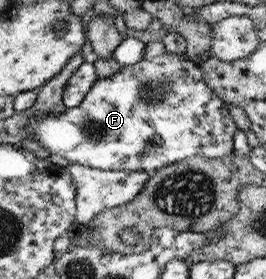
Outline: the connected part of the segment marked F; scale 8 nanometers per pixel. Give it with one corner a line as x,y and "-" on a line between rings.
161,39
151,42
146,49
146,60
142,60
140,64
124,65
123,69
114,76
99,79
91,94
87,96
87,99
79,107
67,107
67,111
60,116
39,114
39,116
32,117
30,119
30,127
33,133
29,137
41,142
48,152
60,154
73,161
72,164
83,164
84,166
93,166
102,170
131,170
132,172
146,170
156,172
159,168
185,162
190,158
222,159
224,156
230,155
234,152
235,132
239,129
228,111
229,103
219,97
216,91
210,87
210,83
206,80
206,73
200,64
187,60
185,56
168,53

